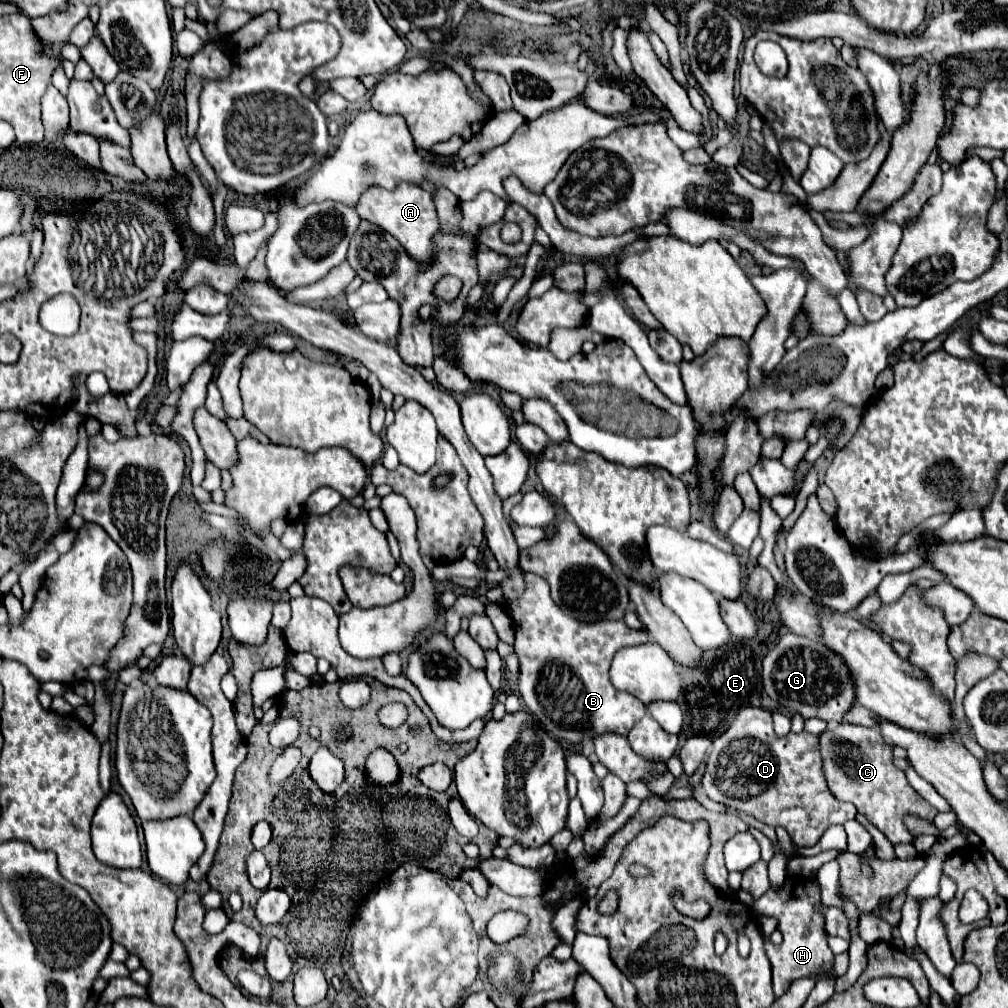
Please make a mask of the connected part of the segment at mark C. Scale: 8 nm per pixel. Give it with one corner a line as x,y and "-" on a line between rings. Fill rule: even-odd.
848,722
830,724
826,732
820,734
820,754
824,776
830,792
840,802
852,802
860,814
864,814
892,844
910,844
914,834
906,828
906,816
918,816
924,820
934,820
938,810
930,806
904,778
904,772
894,766
892,746
884,742
878,728
856,726

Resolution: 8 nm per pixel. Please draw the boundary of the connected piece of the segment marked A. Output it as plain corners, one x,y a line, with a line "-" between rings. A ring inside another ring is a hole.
400,182
400,186
396,186
396,190
368,186
368,190
360,196
360,202
356,204
356,212
360,214
362,220
376,222
380,228
384,228
388,234
392,234
406,248
406,252
420,264
420,268
426,268
432,262
432,258
434,258
432,236
440,228
432,192
428,192
420,186
408,186
408,182

